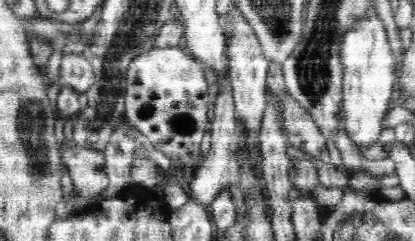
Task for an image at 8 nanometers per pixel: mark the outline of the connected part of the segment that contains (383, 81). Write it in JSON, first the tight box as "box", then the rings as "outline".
{"box":[341,17,396,147],"outline":[[[366,17],[363,23],[352,27],[344,35],[341,48],[343,66],[343,105],[346,127],[349,137],[356,141],[358,147],[374,145],[382,133],[382,119],[388,113],[390,97],[394,93],[396,73],[394,55],[388,42],[388,33],[380,17]]]}

